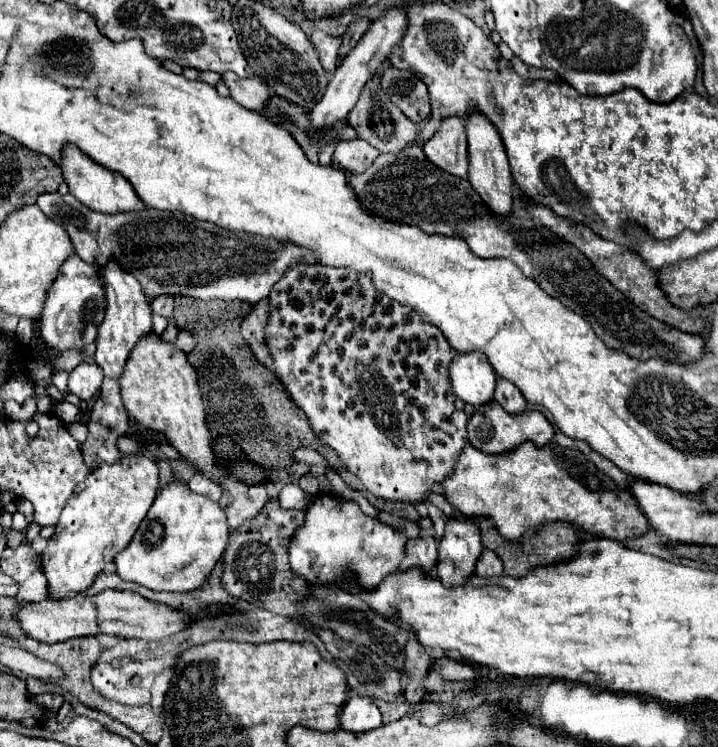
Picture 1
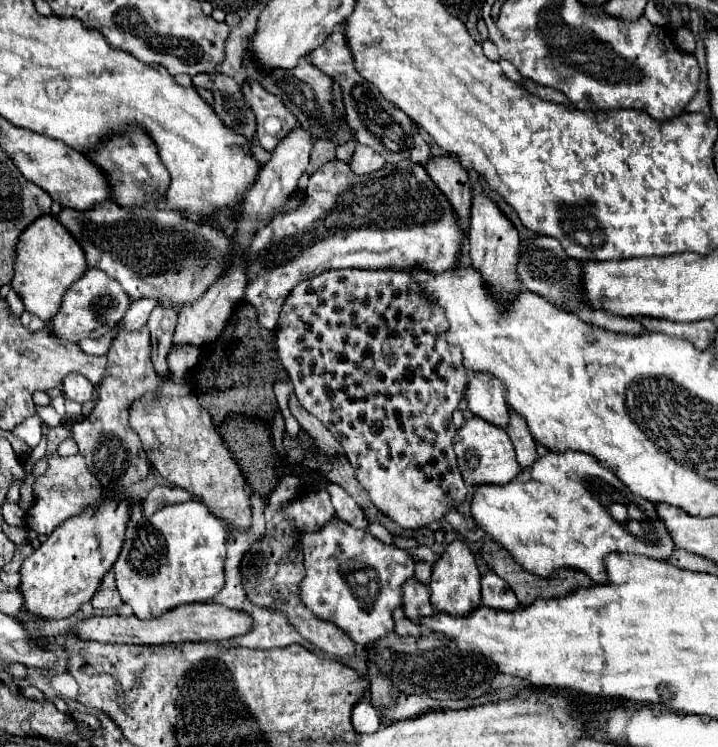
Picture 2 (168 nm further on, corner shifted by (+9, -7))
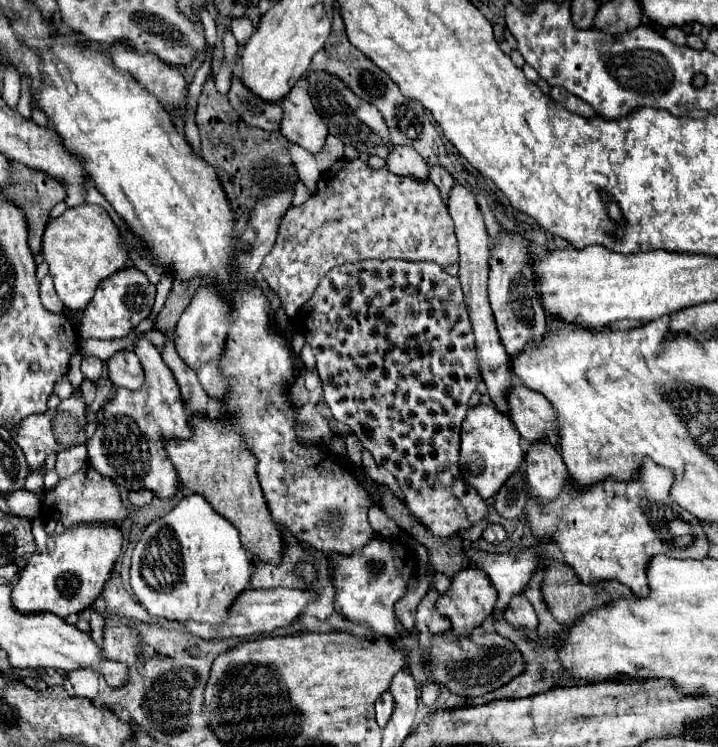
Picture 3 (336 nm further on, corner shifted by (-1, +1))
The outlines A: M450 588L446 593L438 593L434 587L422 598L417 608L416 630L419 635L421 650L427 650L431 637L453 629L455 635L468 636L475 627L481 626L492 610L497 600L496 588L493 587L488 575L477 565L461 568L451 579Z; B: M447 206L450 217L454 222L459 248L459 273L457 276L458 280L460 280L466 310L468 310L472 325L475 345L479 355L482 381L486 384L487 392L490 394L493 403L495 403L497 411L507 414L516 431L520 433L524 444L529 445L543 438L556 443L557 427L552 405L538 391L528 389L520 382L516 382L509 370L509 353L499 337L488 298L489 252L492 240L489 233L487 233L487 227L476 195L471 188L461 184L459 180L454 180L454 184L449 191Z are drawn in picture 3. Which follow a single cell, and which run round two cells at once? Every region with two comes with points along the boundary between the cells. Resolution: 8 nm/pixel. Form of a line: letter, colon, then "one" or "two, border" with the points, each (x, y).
A: two, border (440, 595), (435, 600), (434, 606), (451, 622), (451, 628)
B: two, border (516, 382), (504, 394), (506, 412)

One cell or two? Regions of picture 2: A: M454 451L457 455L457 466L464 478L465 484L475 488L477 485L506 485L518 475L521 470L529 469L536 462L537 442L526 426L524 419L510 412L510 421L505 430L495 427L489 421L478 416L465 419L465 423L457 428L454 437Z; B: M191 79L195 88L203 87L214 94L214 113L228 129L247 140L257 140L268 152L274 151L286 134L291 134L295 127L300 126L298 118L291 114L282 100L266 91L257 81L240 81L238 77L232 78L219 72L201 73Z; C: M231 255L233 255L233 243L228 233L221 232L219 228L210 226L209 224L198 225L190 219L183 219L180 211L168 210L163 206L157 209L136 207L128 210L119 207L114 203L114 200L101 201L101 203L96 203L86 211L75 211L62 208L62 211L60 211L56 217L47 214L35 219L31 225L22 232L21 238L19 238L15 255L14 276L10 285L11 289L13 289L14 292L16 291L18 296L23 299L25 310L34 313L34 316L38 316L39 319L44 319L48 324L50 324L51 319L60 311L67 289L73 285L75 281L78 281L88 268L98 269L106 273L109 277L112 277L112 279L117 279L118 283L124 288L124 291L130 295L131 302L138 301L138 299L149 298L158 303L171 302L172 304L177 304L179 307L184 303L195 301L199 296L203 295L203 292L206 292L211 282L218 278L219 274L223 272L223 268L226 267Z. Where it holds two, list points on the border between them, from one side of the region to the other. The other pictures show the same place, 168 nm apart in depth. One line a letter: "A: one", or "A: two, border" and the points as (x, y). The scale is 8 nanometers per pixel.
A: two, border (505, 429), (513, 446), (515, 459), (521, 469)
B: two, border (241, 81), (240, 85), (244, 100), (255, 116), (255, 139)
C: two, border (57, 216), (57, 220), (81, 246), (89, 267)

